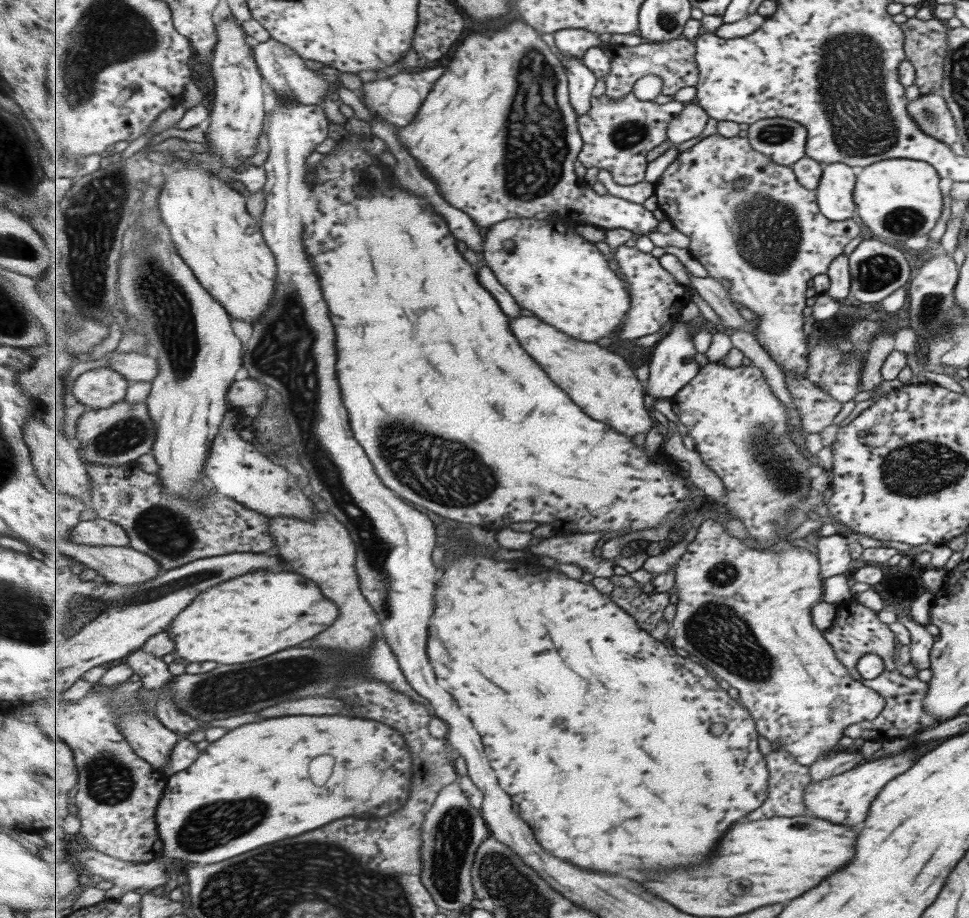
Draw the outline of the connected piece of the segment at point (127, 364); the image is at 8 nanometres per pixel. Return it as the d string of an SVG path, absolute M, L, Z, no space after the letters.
M153 352L145 355L139 353L113 354L107 366L123 374L130 382L153 383L160 371L160 364Z

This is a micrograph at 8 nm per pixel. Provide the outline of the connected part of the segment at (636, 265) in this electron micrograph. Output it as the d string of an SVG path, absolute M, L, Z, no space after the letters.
M623 245L617 248L615 259L619 264L620 277L627 281L626 286L632 298L632 308L626 314L617 339L630 342L659 332L665 324L674 322L679 312L692 301L691 289L679 284L677 278L661 266L659 258L654 257L653 253L643 252L636 246Z

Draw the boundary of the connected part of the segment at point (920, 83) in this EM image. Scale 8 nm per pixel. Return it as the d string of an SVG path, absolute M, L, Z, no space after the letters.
M916 16L906 18L901 24L900 29L903 33L902 49L905 59L907 59L914 68L914 84L917 86L920 94L934 93L938 94L941 86L942 62L945 56L946 32L948 27L944 22L934 17L929 20L921 20Z

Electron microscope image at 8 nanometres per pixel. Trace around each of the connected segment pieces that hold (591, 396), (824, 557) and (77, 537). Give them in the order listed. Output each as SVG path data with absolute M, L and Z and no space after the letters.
M533 316L513 320L513 334L521 340L521 346L573 396L575 404L581 404L589 416L605 424L613 424L627 436L647 434L653 426L654 417L645 406L646 388L635 375L635 370L621 356L597 346L595 342L581 342L557 328L541 322Z
M835 532L833 535L821 537L816 544L817 556L820 557L821 576L829 578L836 574L843 574L851 562L847 552L847 542L843 534Z
M103 518L81 521L72 530L72 541L99 547L125 547L131 543L125 527Z

